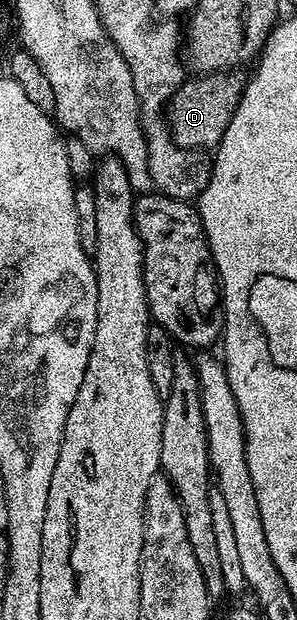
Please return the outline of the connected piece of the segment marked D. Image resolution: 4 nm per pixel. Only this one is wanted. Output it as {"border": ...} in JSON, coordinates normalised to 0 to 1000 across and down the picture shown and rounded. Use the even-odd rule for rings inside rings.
{"border":[[[778,111],[771,115],[727,115],[721,116],[717,121],[640,124],[630,126],[623,132],[616,132],[613,139],[603,140],[599,148],[589,150],[589,153],[572,158],[572,165],[562,166],[552,174],[552,190],[562,205],[569,205],[572,208],[572,219],[579,219],[586,229],[596,231],[599,235],[616,237],[620,240],[633,240],[636,244],[677,244],[677,245],[690,245],[697,242],[694,237],[707,237],[704,240],[731,239],[734,229],[741,229],[754,221],[754,208],[768,208],[768,195],[781,195],[781,182],[795,182],[795,169],[801,168],[801,165],[808,163],[808,156],[815,155],[822,127],[811,127],[811,124],[801,123],[801,119],[805,116],[788,111]]]}

